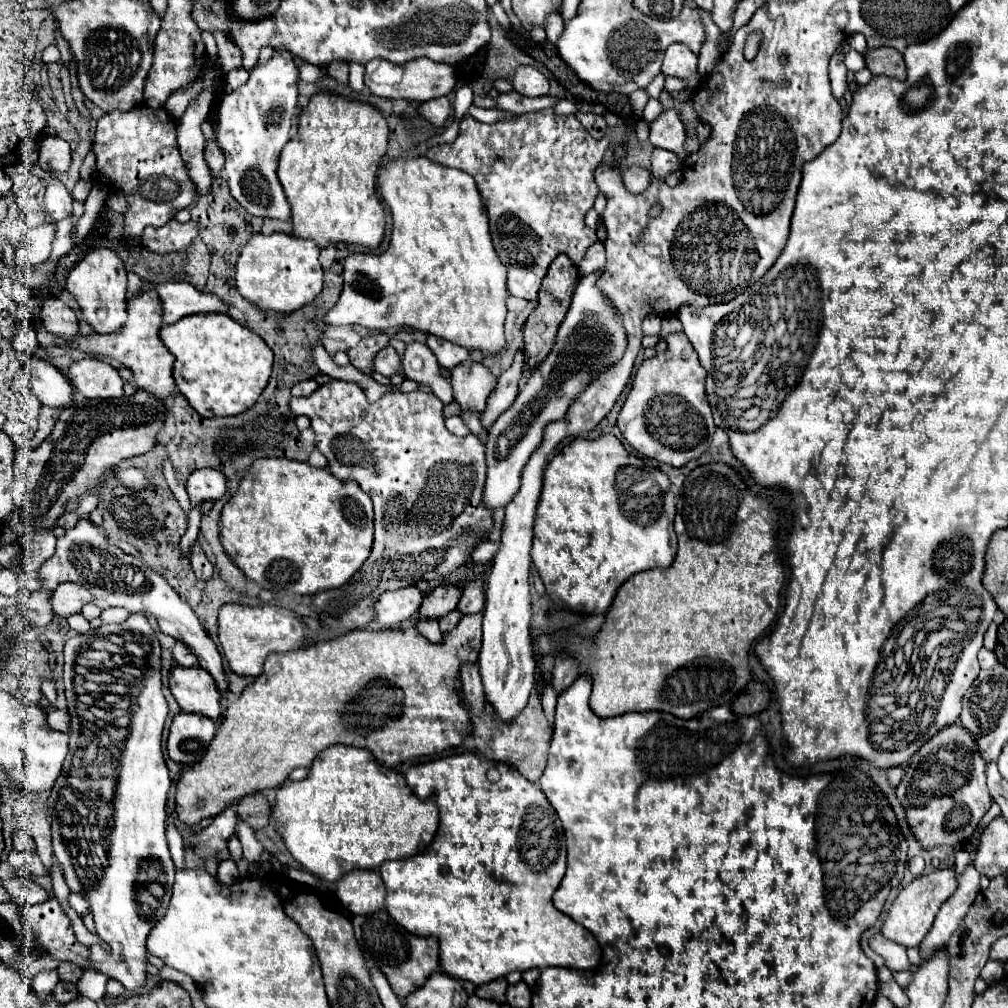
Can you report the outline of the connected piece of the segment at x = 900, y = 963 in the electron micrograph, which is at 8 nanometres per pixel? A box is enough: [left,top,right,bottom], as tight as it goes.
[870,936,910,972]

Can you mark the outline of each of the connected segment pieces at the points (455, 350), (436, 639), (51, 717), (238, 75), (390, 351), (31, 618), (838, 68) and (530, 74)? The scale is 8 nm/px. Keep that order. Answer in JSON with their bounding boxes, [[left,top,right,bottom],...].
[[426,334,470,368],[416,619,443,643],[48,710,70,732],[228,68,250,88],[374,348,402,376],[16,589,54,626],[830,48,848,98],[512,66,548,98]]

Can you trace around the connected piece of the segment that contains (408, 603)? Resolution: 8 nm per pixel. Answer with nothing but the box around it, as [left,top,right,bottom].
[374,586,424,628]

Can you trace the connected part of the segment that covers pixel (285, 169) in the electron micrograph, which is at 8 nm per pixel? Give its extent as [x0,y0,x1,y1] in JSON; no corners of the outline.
[278,92,388,248]

